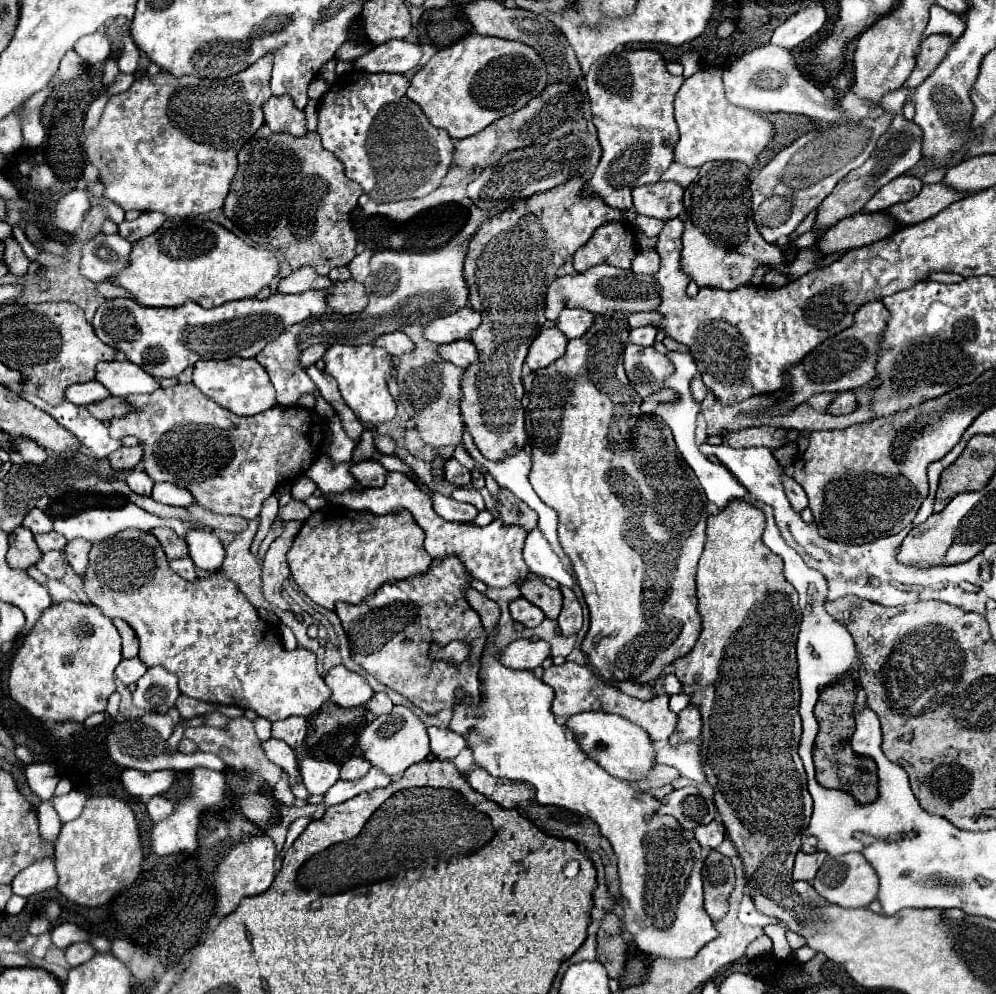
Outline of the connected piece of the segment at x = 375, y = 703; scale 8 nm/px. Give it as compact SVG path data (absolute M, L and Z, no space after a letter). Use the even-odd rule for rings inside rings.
M378 692L378 694L374 694L374 696L368 700L368 704L366 704L366 708L368 708L374 716L390 714L392 706L394 706L394 704L392 704L392 700L388 698L386 692Z

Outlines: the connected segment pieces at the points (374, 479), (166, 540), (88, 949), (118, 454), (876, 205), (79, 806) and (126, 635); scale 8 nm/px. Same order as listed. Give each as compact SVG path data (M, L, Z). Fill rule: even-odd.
M364 460L358 464L352 464L352 476L356 476L358 484L366 488L374 486L384 486L388 470L378 462L378 460Z
M154 528L152 534L158 538L160 546L164 548L168 560L174 560L174 558L184 558L188 556L188 548L186 548L186 542L176 534L172 532L170 528Z
M80 942L80 944L70 946L70 948L66 950L66 962L68 962L70 966L80 966L80 964L88 962L90 958L94 958L94 954L96 954L96 950L94 950L90 944Z
M138 444L138 446L132 446L132 448L122 446L122 448L118 448L116 452L112 452L108 458L110 458L110 464L112 464L114 468L118 468L118 470L130 470L130 468L134 468L134 466L140 464L142 452L144 452L144 450L142 450L140 444Z
M898 176L896 180L888 182L868 204L866 204L866 212L882 212L888 210L890 206L898 204L898 202L908 202L910 198L916 198L922 190L922 180L916 176Z
M72 790L66 796L54 796L52 798L54 808L56 808L62 822L70 822L70 820L78 818L86 806L86 800L88 800L88 796L80 790Z
M114 620L114 626L118 628L122 636L122 658L136 658L138 656L138 638L132 632L132 628L124 620Z

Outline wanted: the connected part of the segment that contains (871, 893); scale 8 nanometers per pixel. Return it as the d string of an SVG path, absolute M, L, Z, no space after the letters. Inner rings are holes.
M844 854L838 858L826 858L816 878L812 880L814 890L832 904L840 904L844 908L860 908L868 906L878 894L878 876L872 866L860 854Z

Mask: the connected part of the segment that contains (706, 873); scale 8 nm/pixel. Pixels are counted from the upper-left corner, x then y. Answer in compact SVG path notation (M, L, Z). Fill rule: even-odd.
M710 850L704 862L702 878L704 878L704 908L708 916L714 922L718 922L728 912L728 898L736 882L736 874L730 858L718 854L716 850Z

